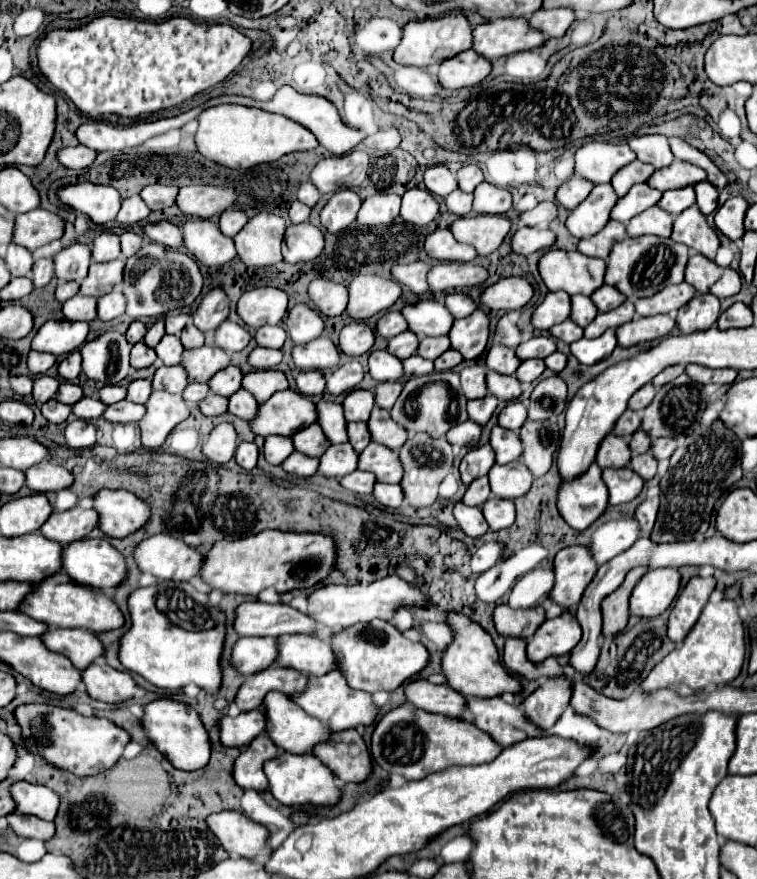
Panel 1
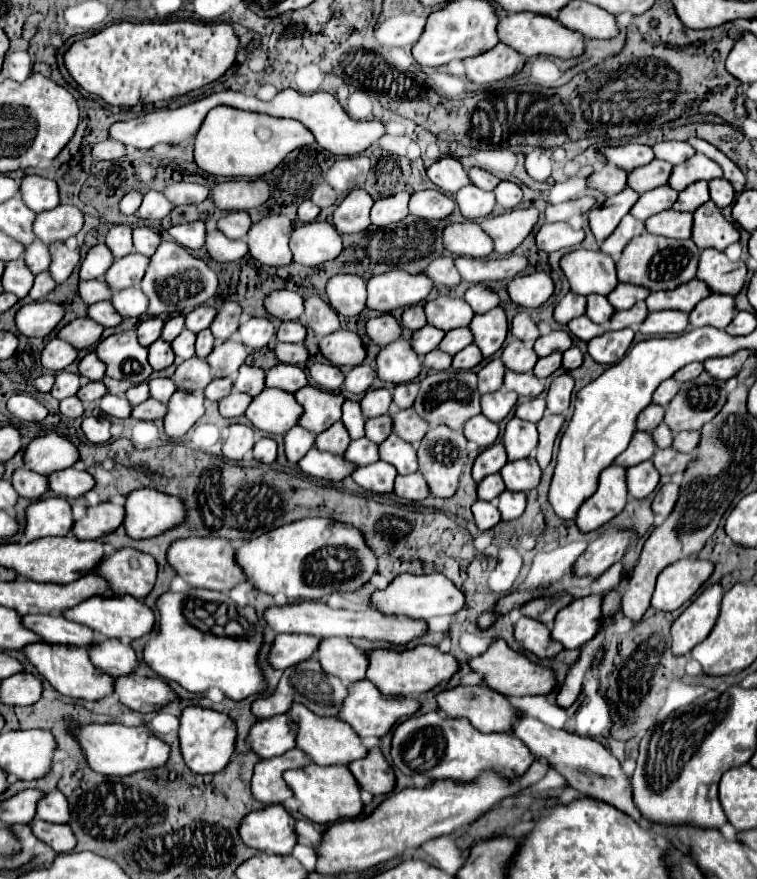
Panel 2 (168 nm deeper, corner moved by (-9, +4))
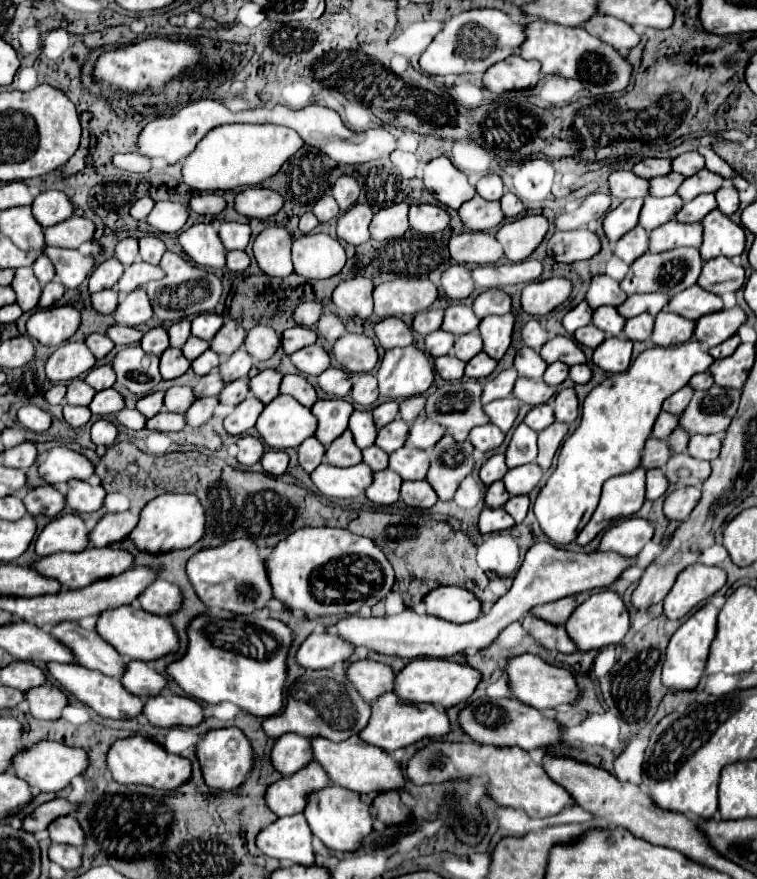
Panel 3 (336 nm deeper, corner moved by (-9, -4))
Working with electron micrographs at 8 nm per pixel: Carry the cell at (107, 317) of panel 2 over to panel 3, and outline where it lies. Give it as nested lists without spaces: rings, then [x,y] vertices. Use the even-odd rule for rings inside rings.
[[[110,325],[106,335],[116,343],[116,345],[130,345],[130,343],[136,343],[142,339],[142,331],[134,329],[134,327],[126,327],[126,325]]]

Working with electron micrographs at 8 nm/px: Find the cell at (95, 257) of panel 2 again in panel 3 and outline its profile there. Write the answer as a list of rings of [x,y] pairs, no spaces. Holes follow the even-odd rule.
[[[114,257],[108,259],[108,261],[104,261],[104,263],[100,263],[90,273],[90,279],[88,279],[90,293],[96,293],[96,291],[102,291],[102,289],[114,287],[114,283],[122,277],[122,273],[124,273],[124,265],[120,261],[116,261]]]

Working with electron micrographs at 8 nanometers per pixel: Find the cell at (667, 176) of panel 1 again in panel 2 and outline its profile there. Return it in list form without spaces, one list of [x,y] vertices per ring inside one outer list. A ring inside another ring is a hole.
[[[696,153],[694,157],[690,157],[688,161],[684,161],[682,165],[676,165],[672,171],[672,177],[668,181],[668,185],[676,191],[686,189],[688,185],[706,179],[712,181],[716,177],[722,177],[722,169],[718,163],[714,163],[712,159],[708,159],[706,155]]]

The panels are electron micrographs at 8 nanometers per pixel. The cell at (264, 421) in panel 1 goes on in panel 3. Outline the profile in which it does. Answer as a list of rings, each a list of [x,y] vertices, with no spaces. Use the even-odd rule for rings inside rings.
[[[318,399],[316,405],[312,405],[312,415],[318,419],[316,439],[328,447],[348,427],[352,411],[354,407],[346,399]]]

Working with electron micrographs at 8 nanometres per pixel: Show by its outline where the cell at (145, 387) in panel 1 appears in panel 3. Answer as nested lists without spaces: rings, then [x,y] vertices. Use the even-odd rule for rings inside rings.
[[[170,387],[164,395],[164,409],[184,413],[192,405],[194,399],[196,397],[190,387]]]

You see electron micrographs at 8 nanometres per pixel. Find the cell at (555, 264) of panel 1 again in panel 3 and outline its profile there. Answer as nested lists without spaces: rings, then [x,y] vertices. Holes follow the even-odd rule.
[[[592,275],[588,291],[586,291],[586,301],[592,309],[602,307],[602,305],[612,305],[618,307],[628,295],[620,289],[618,281],[610,275]]]

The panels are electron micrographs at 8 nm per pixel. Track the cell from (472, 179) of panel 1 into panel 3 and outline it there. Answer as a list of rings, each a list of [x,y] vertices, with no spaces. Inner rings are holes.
[[[486,175],[476,183],[476,193],[488,201],[498,201],[502,197],[502,179],[498,175]]]

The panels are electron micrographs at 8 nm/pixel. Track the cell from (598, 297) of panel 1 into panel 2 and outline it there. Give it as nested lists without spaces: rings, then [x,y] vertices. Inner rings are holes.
[[[618,283],[618,287],[608,295],[608,301],[612,303],[616,311],[620,311],[620,309],[630,309],[636,301],[642,301],[648,295],[650,291],[644,287],[636,287],[630,283]]]

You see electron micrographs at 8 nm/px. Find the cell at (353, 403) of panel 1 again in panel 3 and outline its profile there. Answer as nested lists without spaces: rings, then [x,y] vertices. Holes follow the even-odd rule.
[[[384,401],[384,403],[376,405],[376,407],[372,409],[376,427],[384,427],[384,425],[388,425],[390,421],[394,421],[394,419],[396,419],[396,413],[398,413],[398,401]]]

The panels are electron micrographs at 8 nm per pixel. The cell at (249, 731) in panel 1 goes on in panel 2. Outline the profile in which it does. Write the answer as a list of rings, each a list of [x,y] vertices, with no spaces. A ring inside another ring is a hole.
[[[276,715],[264,721],[258,721],[248,735],[252,749],[262,759],[272,759],[284,755],[286,751],[296,747],[298,727],[288,715]]]

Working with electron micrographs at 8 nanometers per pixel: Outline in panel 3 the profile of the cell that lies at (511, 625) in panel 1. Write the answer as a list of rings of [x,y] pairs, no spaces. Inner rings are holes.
[[[564,597],[560,601],[552,601],[546,605],[534,607],[530,613],[534,617],[540,617],[542,621],[548,621],[552,625],[564,625],[566,619],[572,615],[572,611],[582,603],[582,597]]]

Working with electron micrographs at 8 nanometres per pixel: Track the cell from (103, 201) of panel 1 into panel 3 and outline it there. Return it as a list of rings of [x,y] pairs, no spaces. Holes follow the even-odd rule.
[[[150,197],[138,199],[138,201],[132,205],[130,215],[132,215],[134,219],[146,219],[146,215],[152,211],[152,207],[154,207],[154,201],[152,201]]]

